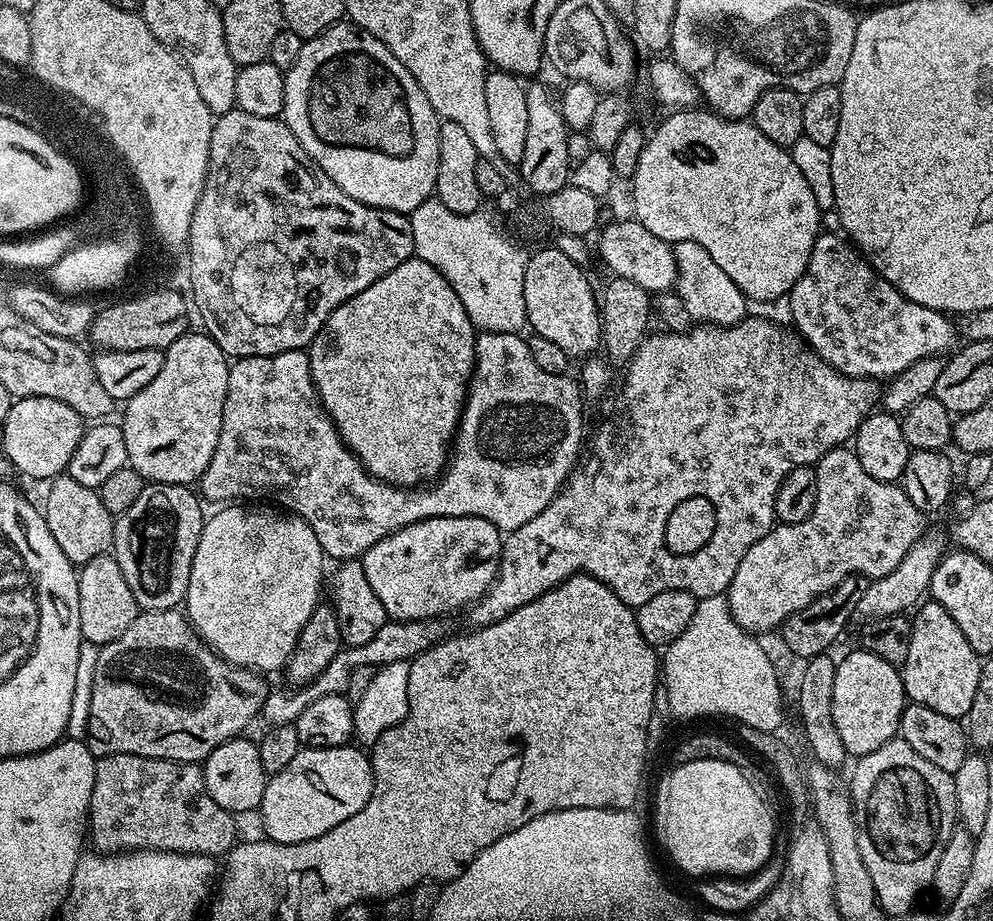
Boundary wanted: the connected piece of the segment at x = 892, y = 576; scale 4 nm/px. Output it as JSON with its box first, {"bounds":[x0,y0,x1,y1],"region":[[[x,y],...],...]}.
{"bounds":[856,527,947,620],"region":[[[932,527],[925,529],[918,541],[914,542],[910,550],[906,552],[902,562],[890,574],[878,580],[872,580],[868,584],[866,593],[863,594],[856,607],[857,615],[866,617],[866,620],[877,620],[882,617],[903,615],[911,611],[931,589],[934,570],[944,558],[947,548],[946,536],[942,531]]]}

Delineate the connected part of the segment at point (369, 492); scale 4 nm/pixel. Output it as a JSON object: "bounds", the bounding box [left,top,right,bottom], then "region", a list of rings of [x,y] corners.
{"bounds":[354,332,585,538],"region":[[[480,332],[476,338],[476,369],[472,371],[472,382],[468,385],[468,398],[464,401],[464,413],[460,415],[458,435],[450,448],[450,463],[440,473],[438,479],[427,486],[397,488],[395,484],[385,484],[382,480],[375,480],[364,469],[363,464],[354,466],[354,474],[356,474],[354,482],[358,488],[356,492],[366,496],[366,500],[370,502],[370,510],[376,514],[376,528],[382,526],[382,532],[385,532],[382,534],[382,538],[386,538],[414,522],[422,522],[426,518],[438,518],[439,516],[486,518],[486,522],[490,522],[504,534],[518,530],[518,526],[526,526],[526,522],[530,522],[530,518],[538,518],[538,514],[542,514],[542,510],[546,510],[548,503],[573,475],[572,463],[575,462],[576,455],[580,452],[580,431],[584,428],[583,402],[585,403],[585,401],[582,399],[581,385],[573,377],[572,381],[570,377],[571,375],[568,374],[559,376],[558,374],[546,374],[546,370],[538,370],[537,364],[534,363],[534,357],[530,355],[527,339],[523,335],[514,332]]]}

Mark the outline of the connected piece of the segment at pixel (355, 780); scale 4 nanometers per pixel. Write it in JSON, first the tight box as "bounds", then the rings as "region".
{"bounds":[258,746,372,844],"region":[[[345,746],[342,748],[306,748],[301,747],[298,754],[294,754],[290,766],[286,766],[286,770],[269,775],[268,785],[262,794],[262,802],[258,809],[258,817],[264,823],[263,835],[269,840],[278,842],[279,844],[297,844],[298,842],[306,842],[310,838],[318,838],[322,834],[326,834],[326,830],[334,830],[334,826],[338,826],[338,822],[346,822],[346,818],[350,818],[354,814],[358,814],[358,810],[362,810],[362,806],[366,806],[366,802],[372,793],[372,762],[367,755],[364,756],[359,752],[359,747]]]}

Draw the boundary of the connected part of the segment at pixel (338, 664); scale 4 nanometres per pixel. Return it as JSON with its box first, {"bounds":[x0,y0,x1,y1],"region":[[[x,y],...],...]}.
{"bounds":[262,618,446,725],"region":[[[440,618],[385,622],[382,630],[378,630],[378,634],[374,634],[364,645],[348,646],[341,650],[332,659],[330,666],[326,666],[326,670],[322,670],[322,674],[318,674],[316,680],[311,680],[308,684],[288,690],[292,692],[269,691],[268,697],[264,699],[262,716],[268,719],[267,723],[269,725],[293,723],[298,718],[298,714],[302,714],[302,710],[306,710],[306,706],[310,706],[310,702],[314,702],[323,696],[344,694],[347,690],[347,683],[350,682],[350,674],[354,670],[358,670],[358,666],[374,666],[379,669],[381,664],[389,664],[399,660],[411,661],[419,656],[421,652],[425,652],[427,648],[440,643],[446,636],[444,622]]]}

